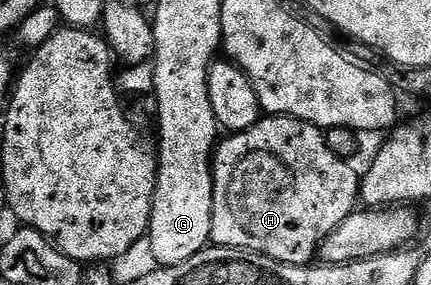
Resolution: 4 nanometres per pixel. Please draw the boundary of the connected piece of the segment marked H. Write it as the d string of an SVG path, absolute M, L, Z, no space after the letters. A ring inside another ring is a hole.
M274 115L271 117L261 117L252 128L236 134L229 134L219 140L218 146L212 157L212 180L214 181L214 217L212 218L212 238L211 242L217 247L240 247L243 251L257 251L260 255L265 255L271 259L278 260L279 263L293 263L299 267L311 264L317 258L322 241L350 213L357 210L360 203L360 180L361 176L356 175L356 171L351 167L349 160L342 155L336 155L331 151L327 143L326 134L321 128L315 127L313 123L307 123L301 119L292 119L289 115Z

